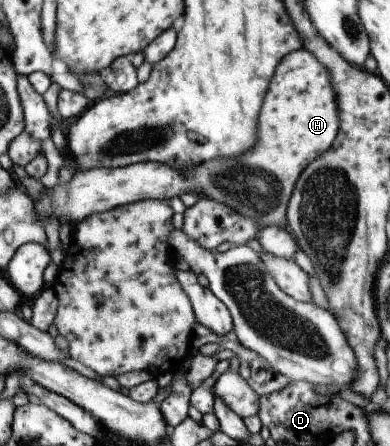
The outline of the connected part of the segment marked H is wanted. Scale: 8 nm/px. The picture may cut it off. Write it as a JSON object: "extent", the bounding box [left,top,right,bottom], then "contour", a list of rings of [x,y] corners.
{"extent":[33,49,341,229],"contour":[[[300,49],[280,61],[276,76],[272,80],[272,88],[268,90],[268,100],[264,102],[260,112],[260,136],[256,146],[251,151],[232,157],[218,157],[211,161],[197,164],[191,169],[186,169],[182,174],[180,169],[161,162],[143,162],[128,165],[127,167],[104,167],[90,169],[89,171],[77,170],[68,184],[57,184],[49,191],[45,188],[45,195],[37,201],[33,199],[35,211],[39,219],[46,220],[54,214],[57,221],[76,226],[80,221],[96,213],[103,213],[125,204],[138,203],[146,199],[172,199],[178,198],[182,193],[191,193],[206,196],[216,202],[232,207],[236,212],[258,222],[260,228],[277,226],[281,229],[288,228],[287,210],[291,196],[294,194],[300,175],[304,170],[322,156],[339,135],[341,122],[339,117],[339,104],[331,73],[319,61],[319,58],[308,49]]]}

